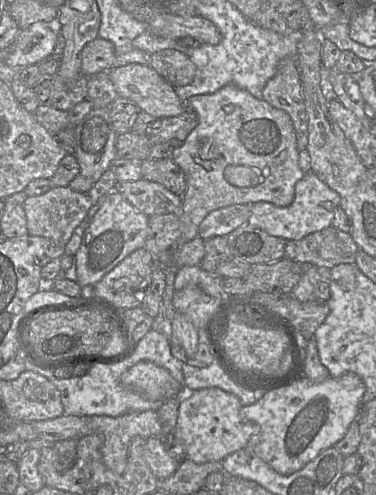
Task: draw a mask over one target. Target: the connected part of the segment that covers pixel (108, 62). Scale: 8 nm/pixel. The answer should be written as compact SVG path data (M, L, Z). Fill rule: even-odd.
M97 37L83 48L81 53L81 72L91 77L114 67L117 58L114 44L106 39Z

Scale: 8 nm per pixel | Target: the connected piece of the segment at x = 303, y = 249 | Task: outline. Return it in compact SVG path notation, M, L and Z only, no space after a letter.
M330 226L301 240L287 241L285 256L296 263L309 263L328 271L339 264L356 264L358 250L350 233Z

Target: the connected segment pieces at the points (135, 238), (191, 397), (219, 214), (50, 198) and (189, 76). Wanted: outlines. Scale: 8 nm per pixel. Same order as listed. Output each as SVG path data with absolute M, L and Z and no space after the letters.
M119 192L107 194L85 230L82 243L74 255L79 286L93 286L129 254L144 248L148 231L147 215L136 210Z
M185 387L174 432L184 446L186 458L198 464L221 462L228 455L246 448L251 436L260 428L243 416L242 407L237 396L220 388L191 391Z
M236 204L210 212L201 222L198 235L206 240L212 237L227 237L233 230L247 224L251 205Z
M69 186L51 187L42 195L27 197L23 203L23 209L28 235L48 238L57 246L65 247L76 227L86 217L92 204L88 194L76 192Z
M176 49L153 53L149 65L175 88L189 85L195 77L195 64Z

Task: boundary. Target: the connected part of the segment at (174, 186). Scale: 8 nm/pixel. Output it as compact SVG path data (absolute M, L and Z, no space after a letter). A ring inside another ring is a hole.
M171 157L146 159L141 165L142 179L162 184L171 192L183 196L186 191L184 172Z

